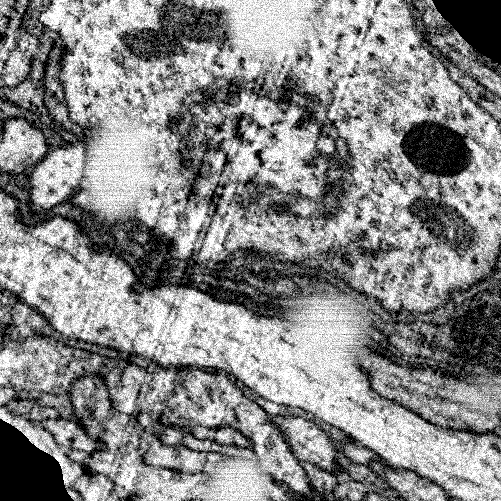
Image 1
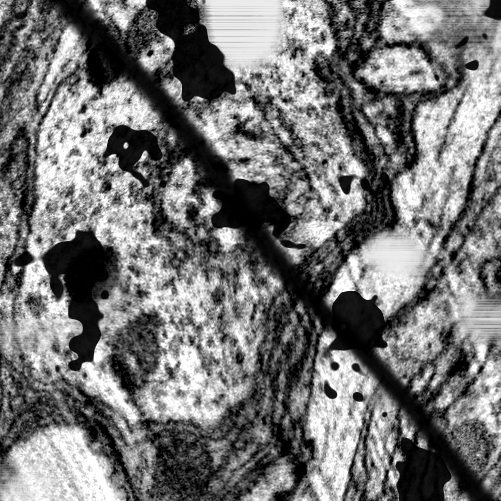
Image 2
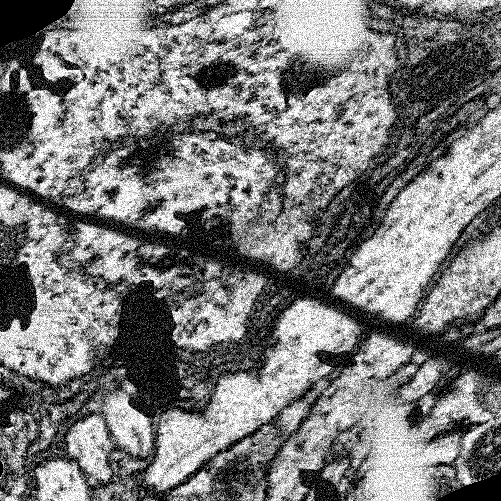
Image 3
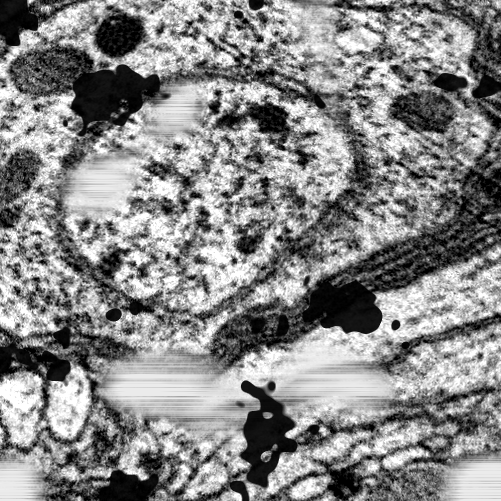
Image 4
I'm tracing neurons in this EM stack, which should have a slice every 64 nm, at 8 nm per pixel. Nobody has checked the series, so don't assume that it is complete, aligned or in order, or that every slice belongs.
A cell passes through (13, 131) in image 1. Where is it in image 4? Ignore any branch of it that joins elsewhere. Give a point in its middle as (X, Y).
(19, 397)

